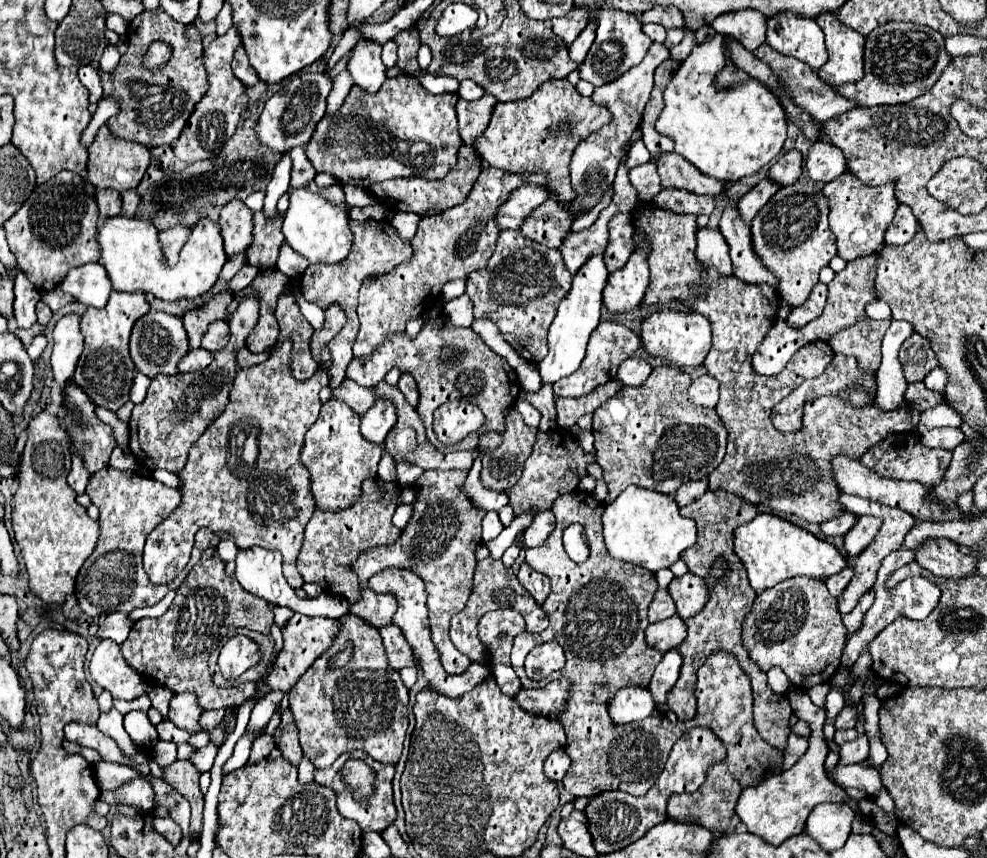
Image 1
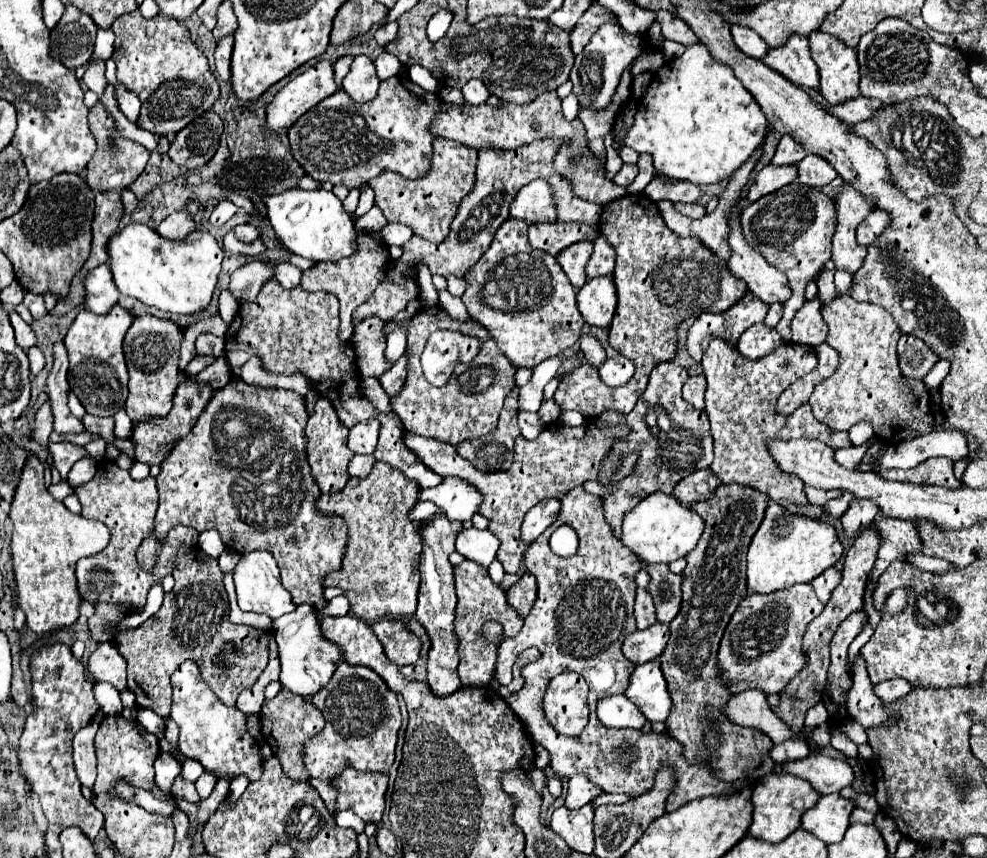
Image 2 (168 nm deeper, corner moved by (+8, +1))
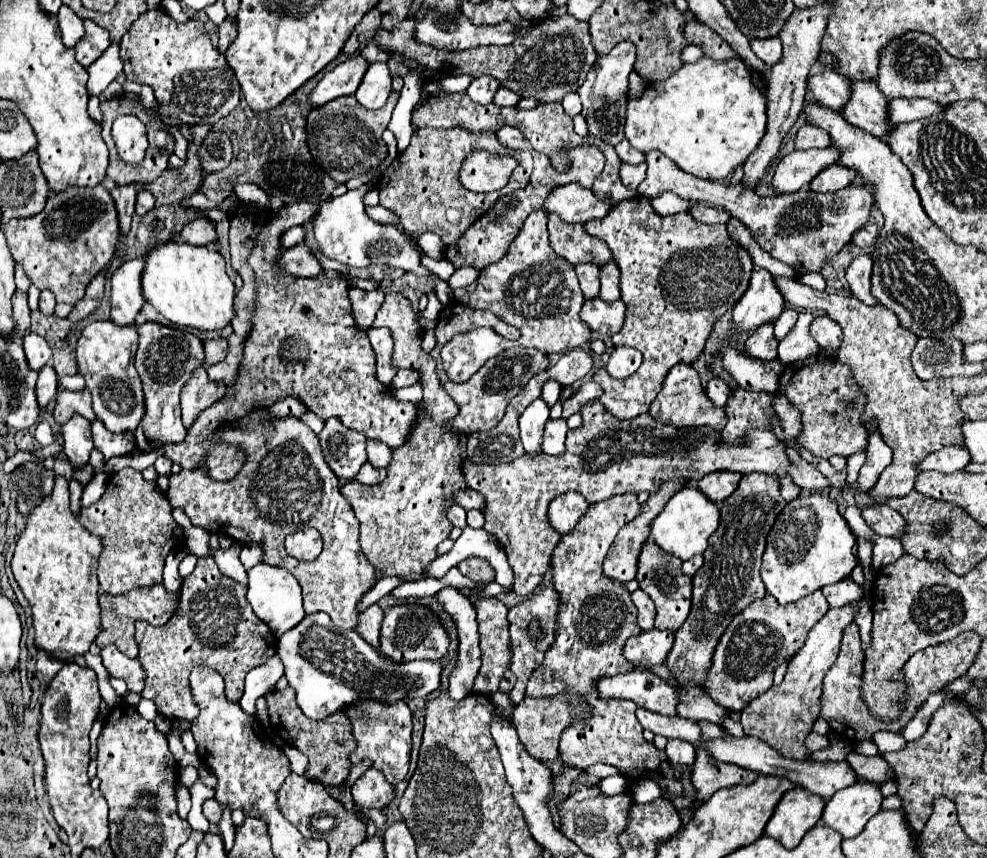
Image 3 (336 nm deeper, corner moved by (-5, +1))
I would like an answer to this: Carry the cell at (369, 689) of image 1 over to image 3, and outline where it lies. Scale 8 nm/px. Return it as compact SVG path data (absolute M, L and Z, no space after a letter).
M360 701L346 709L348 719L354 725L354 739L358 743L356 751L350 755L352 765L360 763L364 757L374 761L374 767L378 767L390 785L398 785L410 765L410 733L412 733L412 713L410 707L404 701L398 701L396 705L384 705L380 701Z

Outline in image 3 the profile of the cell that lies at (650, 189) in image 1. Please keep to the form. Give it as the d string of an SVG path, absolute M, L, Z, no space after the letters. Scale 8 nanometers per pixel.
M638 163L638 165L620 165L620 179L628 189L636 189L646 177L646 163Z

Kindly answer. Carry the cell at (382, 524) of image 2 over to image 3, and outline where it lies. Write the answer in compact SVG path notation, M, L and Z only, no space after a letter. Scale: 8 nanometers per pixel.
M386 293L374 327L388 327L392 331L392 359L398 370L414 369L420 373L424 403L422 409L418 409L418 419L412 427L412 435L408 435L408 443L394 451L386 479L378 485L350 481L340 487L340 493L352 505L360 521L360 545L366 559L374 565L376 575L400 575L418 581L424 567L434 561L438 543L442 543L452 529L446 517L448 509L456 505L452 495L466 487L460 451L462 435L452 435L452 431L448 431L448 423L456 417L458 407L436 375L436 361L420 347L424 331L418 327L418 313L402 293Z

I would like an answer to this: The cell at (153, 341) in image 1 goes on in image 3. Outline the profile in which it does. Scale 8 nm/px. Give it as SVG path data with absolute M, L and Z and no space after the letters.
M144 323L138 327L138 351L136 351L136 371L144 385L146 415L140 427L134 431L136 449L152 451L166 443L180 443L186 437L186 429L180 417L180 389L192 377L192 373L204 365L202 341L186 331L170 329L158 323Z

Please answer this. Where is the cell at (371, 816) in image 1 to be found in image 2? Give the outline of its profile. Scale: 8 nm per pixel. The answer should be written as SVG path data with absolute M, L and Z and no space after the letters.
M347 765L339 775L331 777L331 785L337 789L335 811L351 809L365 823L379 823L385 811L387 775L361 773Z

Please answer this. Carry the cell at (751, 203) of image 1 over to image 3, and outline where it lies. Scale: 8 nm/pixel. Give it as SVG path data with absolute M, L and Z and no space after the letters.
M824 147L812 151L792 151L776 167L772 185L778 193L796 193L824 171L840 161L840 149Z

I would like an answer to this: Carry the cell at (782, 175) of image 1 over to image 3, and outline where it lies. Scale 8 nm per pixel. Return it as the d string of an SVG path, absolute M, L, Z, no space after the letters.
M804 125L796 135L796 149L820 149L830 145L830 135L820 127Z

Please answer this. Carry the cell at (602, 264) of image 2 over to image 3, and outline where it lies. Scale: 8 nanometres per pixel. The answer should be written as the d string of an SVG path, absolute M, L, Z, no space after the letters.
M608 263L600 269L600 299L606 303L614 303L616 299L620 299L620 271L616 267L616 263Z

